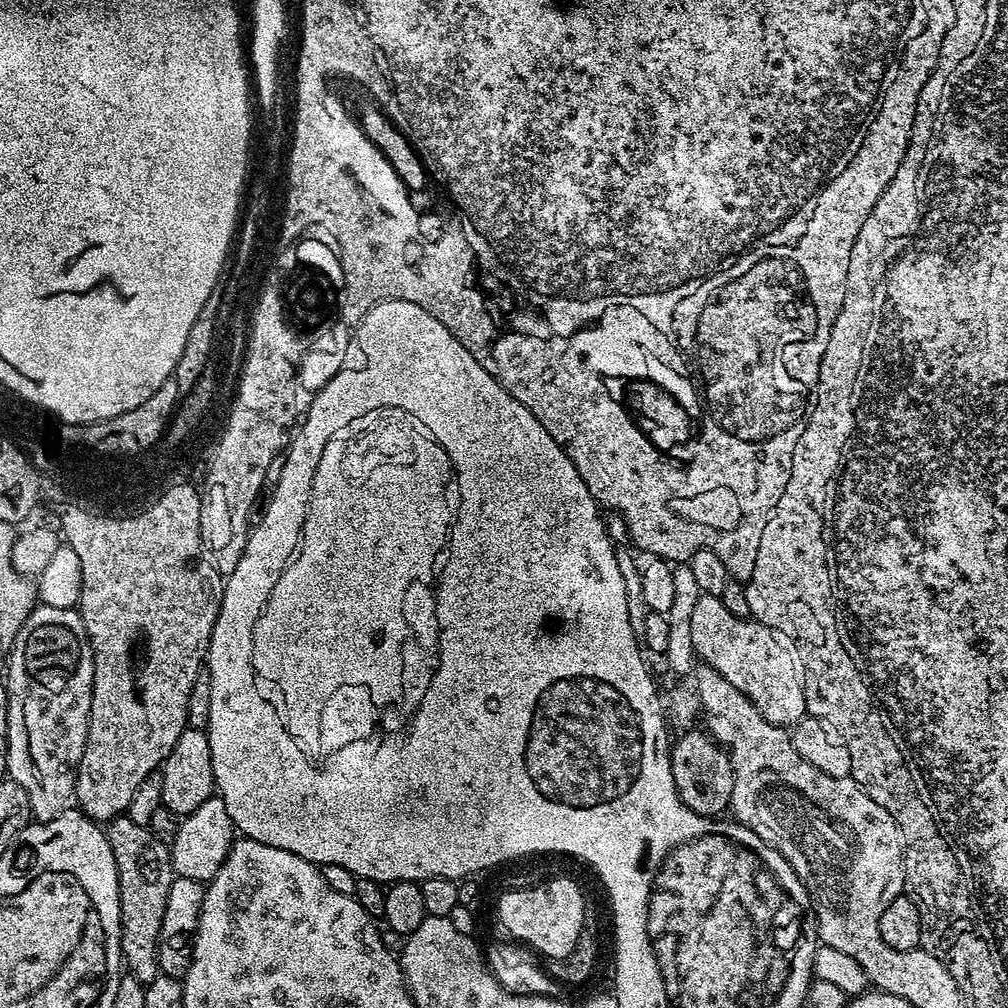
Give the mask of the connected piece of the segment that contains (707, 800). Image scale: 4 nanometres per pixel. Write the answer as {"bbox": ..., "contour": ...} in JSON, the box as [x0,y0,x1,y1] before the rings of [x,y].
{"bbox":[671,730,734,817],"contour":[[[688,730],[683,733],[680,741],[671,745],[672,773],[674,774],[674,786],[686,806],[703,816],[719,817],[729,811],[732,795],[734,794],[734,774],[732,773],[732,763],[728,760],[727,751],[712,739],[711,735],[703,731]]]}

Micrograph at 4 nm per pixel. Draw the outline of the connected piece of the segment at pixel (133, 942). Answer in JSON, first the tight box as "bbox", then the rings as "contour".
{"bbox":[106,814,174,986],"contour":[[[127,814],[107,821],[106,831],[110,850],[114,850],[120,883],[120,954],[127,971],[146,986],[161,975],[158,938],[162,914],[166,914],[166,898],[174,879],[172,853],[169,845],[151,827],[143,828],[130,822]]]}

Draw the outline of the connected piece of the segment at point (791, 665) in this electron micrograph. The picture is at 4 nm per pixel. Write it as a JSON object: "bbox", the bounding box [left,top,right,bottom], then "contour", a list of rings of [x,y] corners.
{"bbox":[690,594,808,726],"contour":[[[702,594],[690,617],[690,633],[695,655],[707,667],[722,674],[730,686],[738,686],[758,706],[762,718],[781,726],[791,726],[804,719],[808,711],[804,667],[800,665],[796,642],[787,632],[758,620],[735,617],[726,610],[719,595]]]}

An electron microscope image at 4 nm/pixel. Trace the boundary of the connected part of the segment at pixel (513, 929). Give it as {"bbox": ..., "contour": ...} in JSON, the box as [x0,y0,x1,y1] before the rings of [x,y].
{"bbox":[496,876,586,960],"contour":[[[564,876],[533,888],[512,888],[502,893],[496,904],[496,916],[513,941],[527,946],[533,953],[541,952],[548,960],[566,958],[566,954],[574,950],[578,938],[586,932],[584,896],[579,886]]]}

